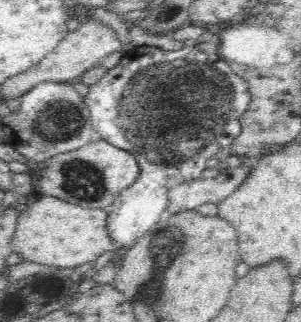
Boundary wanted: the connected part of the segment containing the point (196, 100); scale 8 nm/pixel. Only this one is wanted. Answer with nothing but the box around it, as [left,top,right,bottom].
[85,44,251,262]

